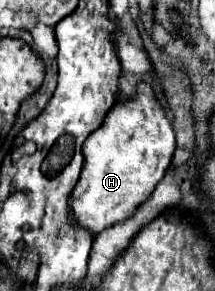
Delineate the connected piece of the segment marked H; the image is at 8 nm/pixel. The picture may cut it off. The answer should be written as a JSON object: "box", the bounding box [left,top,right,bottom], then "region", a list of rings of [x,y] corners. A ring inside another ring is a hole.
{"box":[70,81,176,235],"region":[[[138,81],[134,95],[120,95],[110,113],[106,115],[100,129],[96,129],[84,143],[84,167],[80,181],[76,183],[76,189],[70,199],[70,209],[74,213],[74,219],[86,229],[92,231],[92,235],[100,233],[104,227],[122,221],[132,215],[132,211],[148,199],[148,195],[154,191],[154,187],[162,181],[164,173],[168,171],[172,157],[176,151],[176,133],[172,127],[172,121],[168,119],[162,103],[158,101],[152,85],[148,81]]]}

